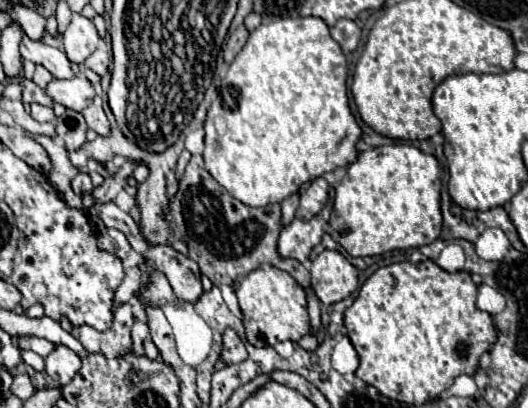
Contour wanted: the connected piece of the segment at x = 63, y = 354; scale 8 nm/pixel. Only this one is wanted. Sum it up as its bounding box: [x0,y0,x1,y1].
[46,344,80,386]

